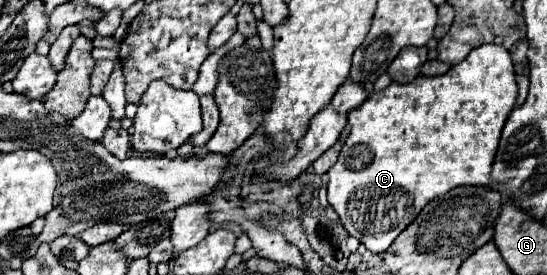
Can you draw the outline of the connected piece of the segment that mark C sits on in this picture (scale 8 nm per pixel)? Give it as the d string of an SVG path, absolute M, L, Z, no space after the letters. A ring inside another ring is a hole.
M481 44L479 48L473 48L469 52L469 56L465 58L465 62L469 62L469 76L465 70L465 64L457 64L455 68L451 68L449 72L441 74L441 76L417 76L413 82L409 84L389 84L385 90L381 92L373 92L369 94L369 98L349 110L347 114L347 124L349 124L349 136L343 144L343 150L339 154L339 160L329 168L327 176L329 176L329 184L327 184L327 200L333 206L333 210L339 214L345 230L349 232L349 236L355 236L363 246L367 246L371 252L385 252L391 242L415 220L415 216L423 210L423 206L431 200L435 200L437 196L447 194L451 188L455 186L487 186L493 184L489 178L491 172L491 164L497 152L497 144L499 144L499 136L503 130L503 124L509 116L509 112L515 108L515 100L517 100L517 82L515 82L515 70L513 70L513 62L511 56L505 48L497 46L497 44Z

